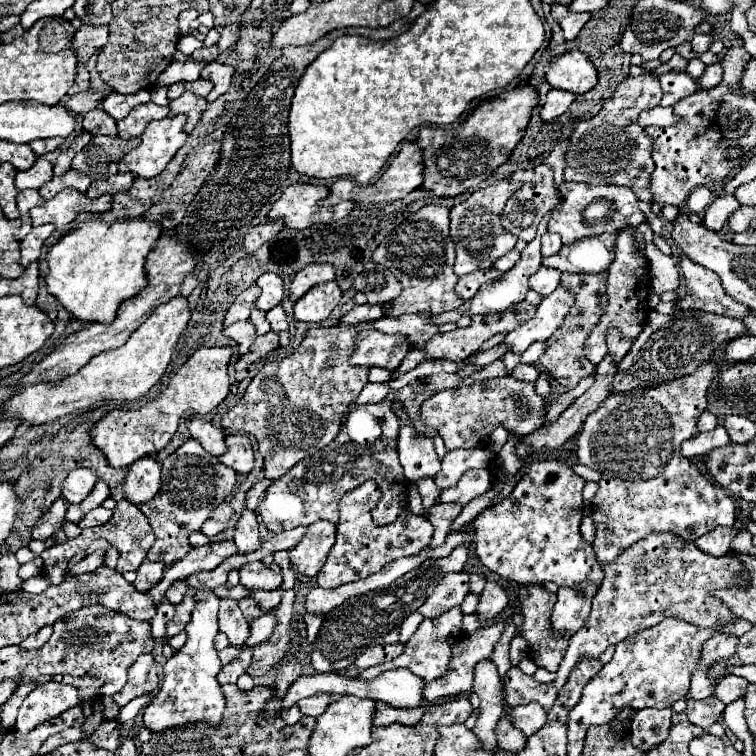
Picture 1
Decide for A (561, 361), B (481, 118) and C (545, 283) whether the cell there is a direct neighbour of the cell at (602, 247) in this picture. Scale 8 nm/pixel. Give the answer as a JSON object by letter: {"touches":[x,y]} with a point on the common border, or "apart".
{"A":{"touches":[583,273]},"B":"apart","C":{"touches":[552,267]}}

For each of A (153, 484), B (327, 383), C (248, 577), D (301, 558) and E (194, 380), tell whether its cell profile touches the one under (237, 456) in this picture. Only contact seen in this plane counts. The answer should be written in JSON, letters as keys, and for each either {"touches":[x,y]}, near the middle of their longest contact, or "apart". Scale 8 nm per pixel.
{"A":"apart","B":{"touches":[249,437]},"C":"apart","D":"apart","E":"apart"}

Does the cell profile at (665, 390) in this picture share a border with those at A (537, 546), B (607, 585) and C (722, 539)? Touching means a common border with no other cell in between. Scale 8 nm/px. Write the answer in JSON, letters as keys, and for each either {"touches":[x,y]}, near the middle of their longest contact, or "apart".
{"A":{"touches":[595,555]},"B":{"touches":[647,536]},"C":{"touches":[714,528]}}

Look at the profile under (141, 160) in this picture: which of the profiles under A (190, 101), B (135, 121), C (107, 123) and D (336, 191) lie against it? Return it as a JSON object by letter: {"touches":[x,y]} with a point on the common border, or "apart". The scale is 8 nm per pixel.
{"A":{"touches":[185,121]},"B":{"touches":[151,121]},"C":"apart","D":"apart"}

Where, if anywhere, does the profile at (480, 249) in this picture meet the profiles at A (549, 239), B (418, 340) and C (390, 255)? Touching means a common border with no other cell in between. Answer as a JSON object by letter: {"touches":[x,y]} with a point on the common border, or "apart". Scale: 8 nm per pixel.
{"A":"apart","B":"apart","C":{"touches":[454,244]}}

